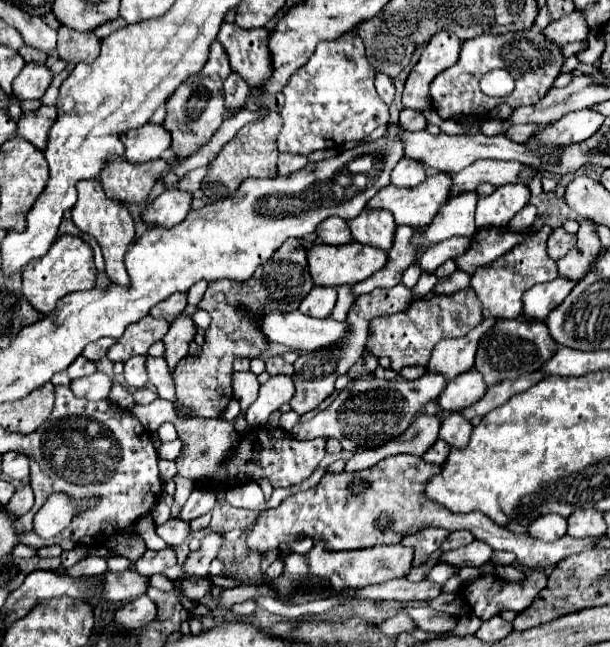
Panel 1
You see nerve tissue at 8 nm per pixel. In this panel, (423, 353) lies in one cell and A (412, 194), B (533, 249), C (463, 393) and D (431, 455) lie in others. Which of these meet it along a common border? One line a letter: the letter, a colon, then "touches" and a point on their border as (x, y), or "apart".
A: apart
B: touches (478, 299)
C: apart
D: apart

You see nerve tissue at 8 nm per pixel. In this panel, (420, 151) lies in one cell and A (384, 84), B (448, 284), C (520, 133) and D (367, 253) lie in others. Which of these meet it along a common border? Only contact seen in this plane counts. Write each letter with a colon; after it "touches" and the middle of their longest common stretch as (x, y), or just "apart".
A: apart
B: apart
C: touches (512, 140)
D: apart

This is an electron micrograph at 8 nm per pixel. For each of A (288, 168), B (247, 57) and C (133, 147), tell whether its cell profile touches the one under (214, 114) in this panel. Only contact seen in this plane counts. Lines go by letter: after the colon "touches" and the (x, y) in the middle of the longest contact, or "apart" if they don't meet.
A: apart
B: touches (226, 53)
C: touches (169, 132)

